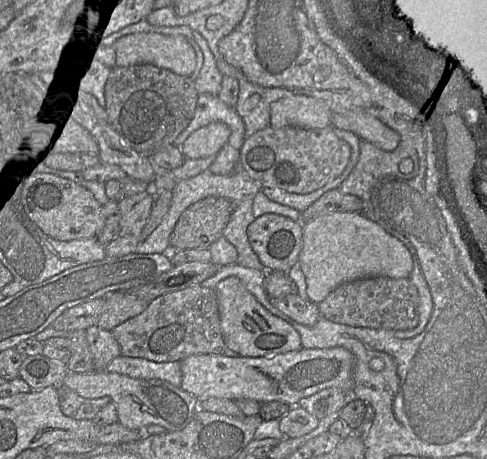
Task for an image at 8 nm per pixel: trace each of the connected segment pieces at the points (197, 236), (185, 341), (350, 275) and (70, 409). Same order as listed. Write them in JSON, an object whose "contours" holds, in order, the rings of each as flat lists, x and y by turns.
{"contours":[[[208,196,181,213,169,239,171,250,208,249,227,225,233,203,224,197]],[[201,284,158,296,142,313,117,325,111,333,120,346,121,355,159,363,181,361,198,354,222,355,226,347,215,290]],[[335,212,301,221,302,247,298,261,305,276,309,301,322,302,338,286,367,278,408,278,413,258,396,237,363,213]],[[65,385,57,388,57,395,62,413,78,420,92,420,105,405,111,402,107,396,96,399,83,398]]]}

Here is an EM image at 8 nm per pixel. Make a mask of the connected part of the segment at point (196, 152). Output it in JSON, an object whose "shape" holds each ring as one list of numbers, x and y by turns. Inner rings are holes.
{"shape":[[211,122,193,131,179,146,185,159,215,156,227,143,230,128,223,122]]}

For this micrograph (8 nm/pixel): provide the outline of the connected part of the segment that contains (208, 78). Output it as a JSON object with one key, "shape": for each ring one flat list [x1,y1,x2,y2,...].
{"shape":[[192,30,193,40,203,53,203,65,199,74,195,77,195,88,198,94,217,95,223,75,219,71,216,59,211,52,207,41,195,30]]}

